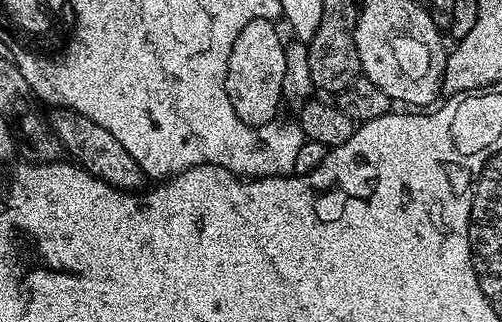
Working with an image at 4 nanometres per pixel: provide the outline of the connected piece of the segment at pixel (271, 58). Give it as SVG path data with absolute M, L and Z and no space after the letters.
M257 18L248 24L236 36L232 44L232 52L226 65L226 91L228 100L232 100L232 108L241 122L249 127L258 127L275 121L279 117L278 105L283 105L282 85L284 84L285 54L284 39L278 35L278 30L269 18Z

